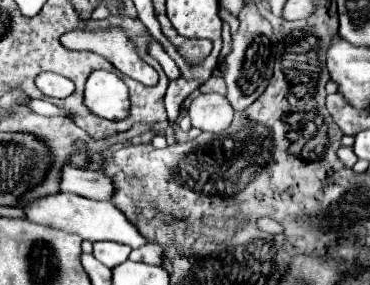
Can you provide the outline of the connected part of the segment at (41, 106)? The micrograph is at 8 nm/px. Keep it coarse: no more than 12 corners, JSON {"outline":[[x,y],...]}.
{"outline":[[31,99],[29,107],[39,115],[65,115],[53,103],[45,99]]}

